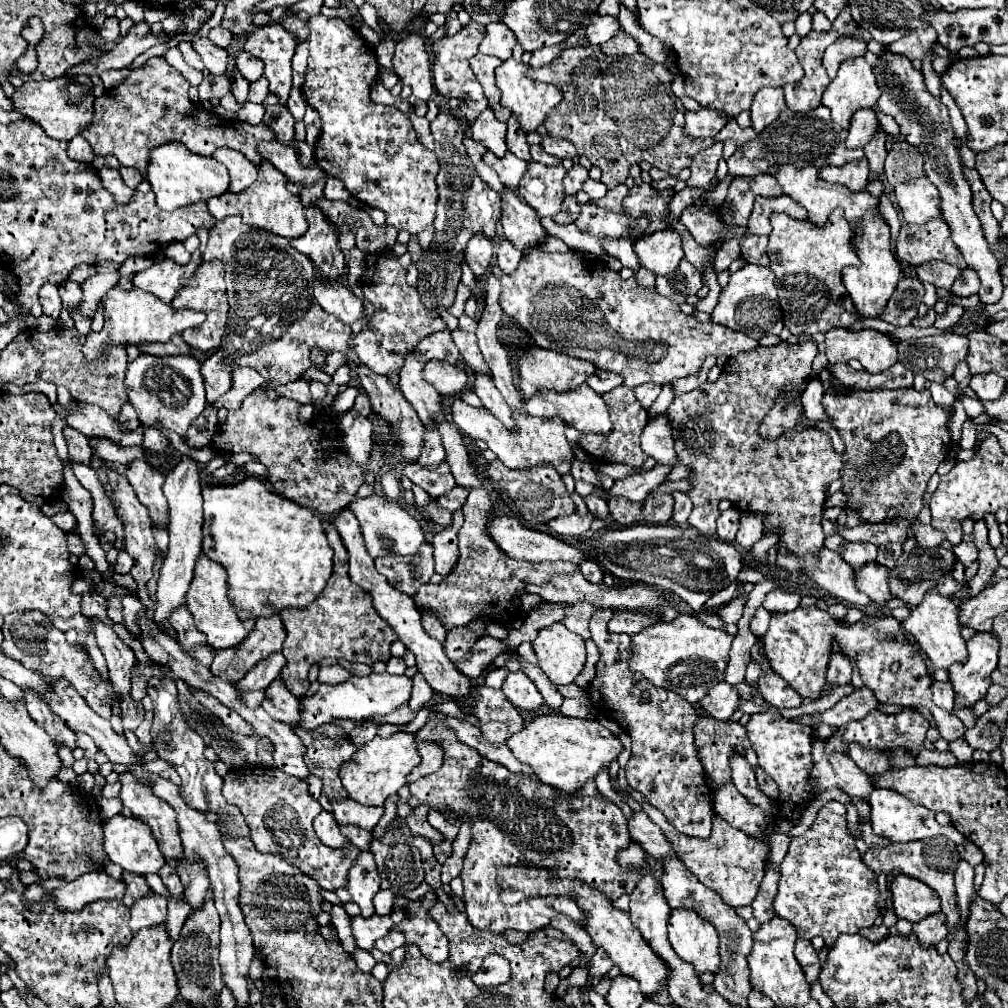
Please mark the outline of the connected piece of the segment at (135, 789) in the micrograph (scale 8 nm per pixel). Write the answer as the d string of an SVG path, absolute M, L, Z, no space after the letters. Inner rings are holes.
M130 772L120 774L120 784L122 784L120 790L122 804L128 806L136 814L136 818L144 820L152 828L164 856L170 858L180 856L182 844L176 824L176 812L172 810L172 806L162 798L158 798L156 794L152 794L150 782L136 778Z

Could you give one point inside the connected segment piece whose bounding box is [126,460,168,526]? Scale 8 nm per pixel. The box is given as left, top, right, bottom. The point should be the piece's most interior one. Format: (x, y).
(147, 482)

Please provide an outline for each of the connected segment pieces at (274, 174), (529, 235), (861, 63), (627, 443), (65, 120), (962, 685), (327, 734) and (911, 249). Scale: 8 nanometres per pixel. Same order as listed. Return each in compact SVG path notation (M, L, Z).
M262 160L258 164L258 180L246 188L240 194L234 192L224 192L222 196L214 196L214 200L208 202L210 214L216 220L224 220L226 216L234 216L234 214L242 214L242 220L246 220L246 224L254 224L260 228L266 228L268 232L274 232L278 236L286 236L286 238L298 238L306 232L308 222L304 216L304 206L300 202L298 196L290 194L288 188L288 178L278 172L270 160Z
M504 188L502 192L500 224L504 236L518 250L532 248L542 236L546 236L546 230L542 228L534 208L530 208L524 200L520 200L520 196L510 188Z
M848 58L840 64L836 78L822 94L822 104L830 108L832 120L844 130L850 126L850 116L858 108L872 108L880 98L880 88L872 66L864 58Z
M618 386L606 394L602 394L602 400L606 402L608 410L610 410L610 422L612 422L612 432L610 434L582 434L578 444L580 448L592 458L592 462L602 464L602 462L618 462L618 464L626 464L630 468L638 468L646 462L646 454L642 452L638 440L642 434L642 426L646 424L648 412L638 404L634 390L630 390L628 386Z
M78 74L78 76L62 76L62 78L52 78L52 80L26 80L20 88L14 90L10 96L14 110L28 116L32 122L42 126L46 136L56 138L56 140L72 140L74 136L80 134L86 124L92 120L92 82L88 76Z
M990 632L974 634L968 642L968 660L964 664L952 664L948 668L948 680L956 692L954 708L974 708L992 686L990 674L998 664L998 640Z
M324 724L316 730L294 728L294 734L306 746L304 762L310 774L322 778L322 796L326 798L346 798L342 796L342 784L338 784L338 768L342 760L350 760L350 756L358 750L352 744L352 738L338 724Z
M934 218L922 226L904 222L896 238L896 256L910 266L920 266L930 260L942 260L960 268L966 266L942 218Z

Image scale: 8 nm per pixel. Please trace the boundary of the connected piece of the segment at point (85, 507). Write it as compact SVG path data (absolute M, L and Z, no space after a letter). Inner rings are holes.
M64 466L64 482L62 482L62 498L68 504L68 510L74 514L74 518L78 520L78 532L82 542L86 544L88 556L92 558L96 568L106 576L110 564L106 562L106 554L104 550L100 550L100 542L94 536L94 526L92 526L92 496L86 488L82 488L82 484L76 480L76 476L72 474L70 466Z

